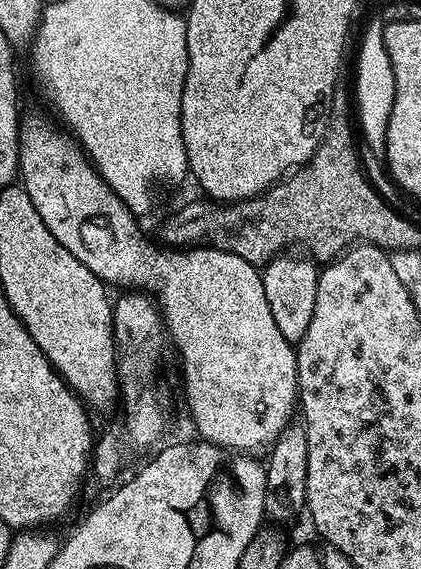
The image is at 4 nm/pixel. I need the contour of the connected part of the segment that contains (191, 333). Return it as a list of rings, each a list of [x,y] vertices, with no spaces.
[[[32,115],[23,120],[20,124],[20,165],[18,168],[18,179],[22,184],[24,191],[30,193],[30,201],[34,201],[34,209],[38,209],[42,221],[46,221],[46,229],[50,229],[50,233],[54,233],[54,237],[58,237],[58,241],[66,249],[70,249],[70,253],[74,253],[74,257],[78,257],[78,261],[82,261],[82,265],[86,265],[86,269],[90,269],[90,273],[94,273],[101,279],[105,285],[113,285],[124,287],[120,289],[135,289],[140,293],[147,293],[154,297],[155,302],[159,304],[160,314],[164,316],[164,323],[167,334],[176,342],[176,347],[180,350],[180,359],[184,362],[184,395],[188,398],[188,411],[192,414],[192,423],[196,426],[196,431],[201,440],[206,443],[213,443],[216,447],[222,447],[225,451],[233,453],[260,453],[263,449],[271,448],[276,439],[283,433],[292,418],[292,410],[295,412],[298,407],[298,388],[296,386],[296,350],[297,348],[286,341],[286,337],[282,337],[282,333],[278,330],[278,325],[274,322],[274,317],[270,314],[270,301],[266,301],[266,289],[264,288],[264,276],[250,261],[242,261],[242,257],[238,257],[229,251],[223,251],[217,247],[209,247],[207,245],[192,245],[187,249],[169,249],[167,246],[161,245],[159,242],[150,240],[144,236],[144,231],[140,228],[141,220],[133,215],[130,208],[118,197],[118,193],[114,193],[114,189],[110,189],[110,185],[106,185],[106,181],[96,171],[96,166],[88,160],[88,156],[84,154],[83,147],[72,138],[71,134],[63,126],[51,123],[48,119],[43,119],[40,115]]]

